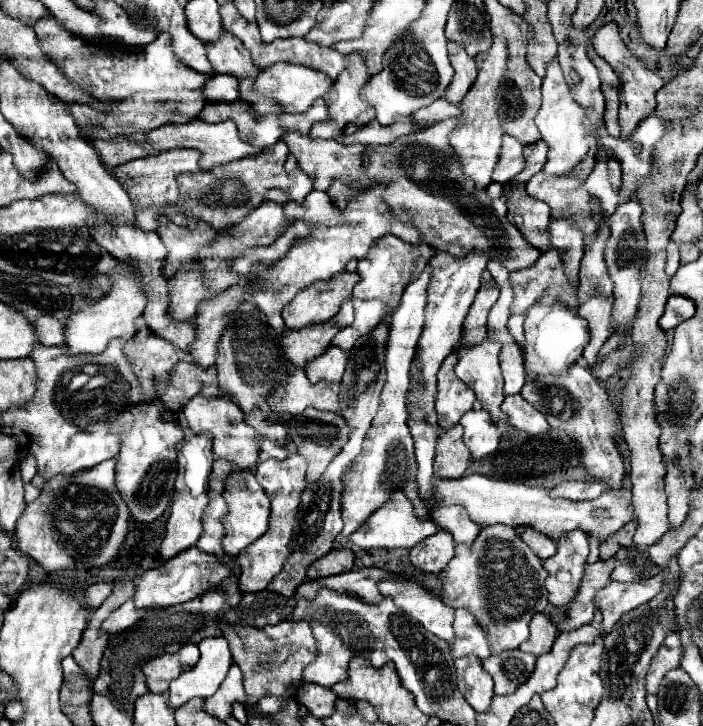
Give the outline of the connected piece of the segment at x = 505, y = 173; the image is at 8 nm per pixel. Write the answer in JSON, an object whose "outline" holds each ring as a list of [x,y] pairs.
{"outline":[[[503,136],[503,144],[501,144],[501,152],[499,152],[499,162],[497,162],[497,168],[493,170],[491,182],[507,184],[513,176],[517,176],[521,172],[523,166],[525,166],[523,144],[519,140],[513,140],[511,136]]]}

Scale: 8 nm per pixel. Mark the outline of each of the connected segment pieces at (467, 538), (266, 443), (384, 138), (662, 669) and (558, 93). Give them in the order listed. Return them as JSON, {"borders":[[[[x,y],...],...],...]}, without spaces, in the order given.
{"borders":[[[[435,506],[431,514],[443,530],[451,532],[455,544],[471,546],[481,530],[473,520],[469,520],[469,514],[461,506]]],[[[261,438],[261,458],[259,458],[259,462],[261,460],[265,460],[265,458],[285,458],[287,454],[291,456],[295,452],[295,444],[289,440],[289,444],[287,446],[283,446],[283,448],[277,448],[277,444],[273,444],[271,440],[265,440],[265,438]]],[[[397,118],[393,124],[389,126],[381,126],[377,120],[371,120],[369,124],[365,124],[363,128],[359,128],[357,132],[349,134],[349,136],[343,136],[343,142],[345,144],[353,144],[353,142],[361,142],[361,144],[393,144],[395,138],[403,136],[403,134],[409,134],[417,128],[413,128],[407,120]]],[[[669,634],[661,642],[659,650],[655,652],[655,656],[653,656],[651,664],[649,664],[649,672],[645,676],[645,690],[647,690],[647,694],[655,694],[657,688],[659,688],[661,678],[665,676],[665,672],[679,666],[681,652],[683,652],[683,648],[681,648],[679,634]]],[[[557,60],[553,64],[549,64],[549,68],[547,68],[547,76],[543,80],[541,94],[543,94],[543,102],[535,116],[535,124],[537,124],[543,140],[549,146],[549,154],[547,154],[543,172],[547,176],[565,176],[565,174],[571,174],[573,170],[577,170],[577,176],[581,180],[585,180],[585,176],[589,176],[589,172],[593,170],[595,154],[599,148],[597,134],[591,134],[589,128],[583,124],[585,110],[573,100],[569,86],[563,78],[563,70],[557,64]]]]}

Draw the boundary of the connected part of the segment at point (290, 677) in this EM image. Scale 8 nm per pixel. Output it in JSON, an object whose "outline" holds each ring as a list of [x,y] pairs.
{"outline":[[[221,622],[219,628],[229,642],[233,662],[243,672],[249,706],[255,706],[263,696],[285,698],[293,684],[301,684],[303,668],[317,656],[315,640],[307,622],[279,622],[265,628]]]}

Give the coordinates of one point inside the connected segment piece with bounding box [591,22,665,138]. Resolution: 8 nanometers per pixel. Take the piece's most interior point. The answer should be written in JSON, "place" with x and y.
{"place":[639,85]}

